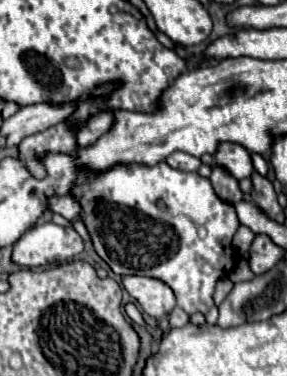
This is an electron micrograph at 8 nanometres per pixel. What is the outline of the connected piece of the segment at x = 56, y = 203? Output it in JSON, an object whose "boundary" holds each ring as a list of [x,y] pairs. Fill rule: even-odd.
{"boundary":[[[65,195],[65,197],[53,197],[53,199],[49,201],[49,209],[51,209],[53,213],[63,215],[63,217],[69,219],[69,221],[81,217],[81,215],[79,215],[79,213],[81,213],[79,201],[77,201],[75,197],[69,197],[69,195]]]}

